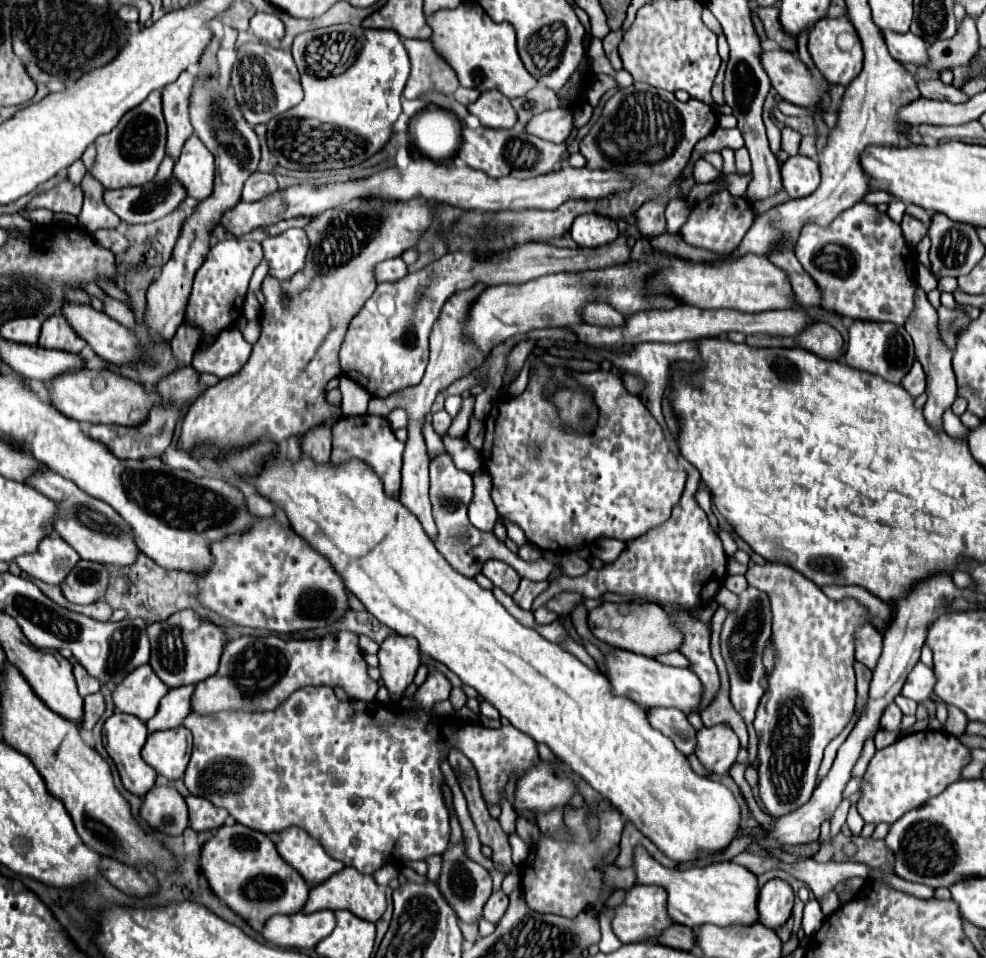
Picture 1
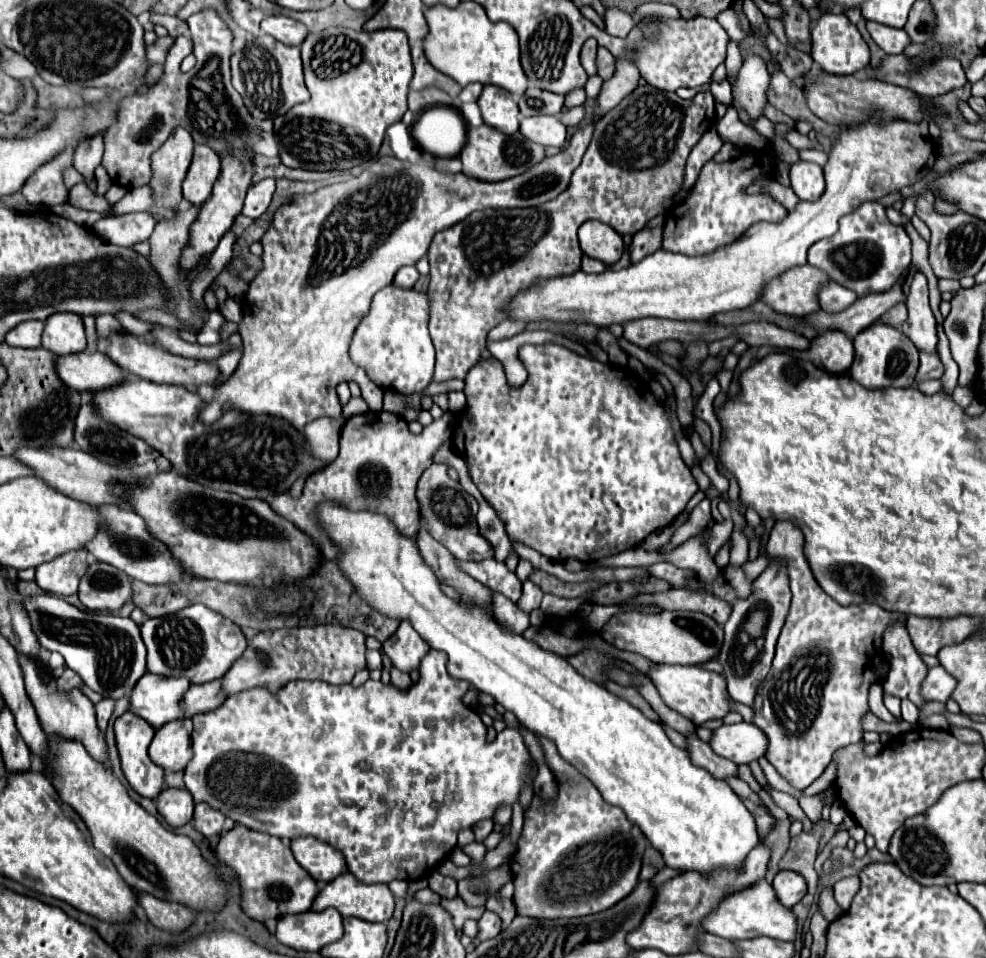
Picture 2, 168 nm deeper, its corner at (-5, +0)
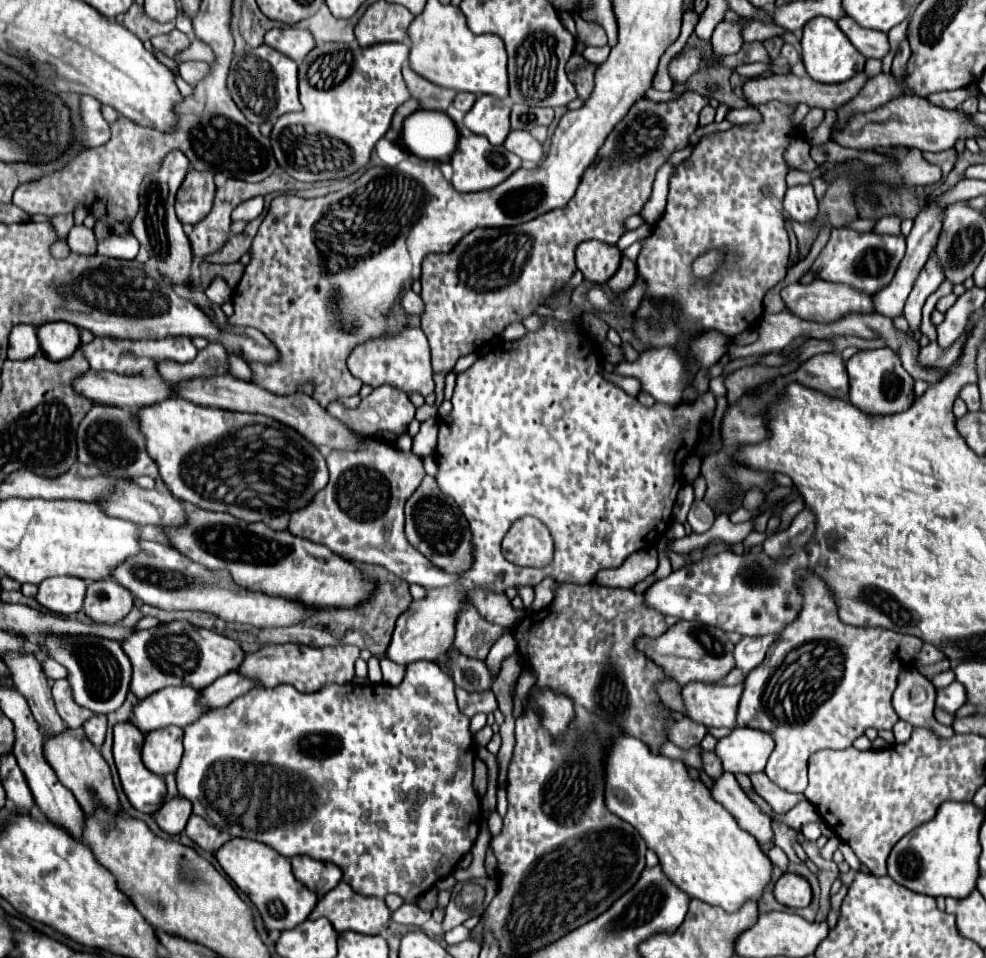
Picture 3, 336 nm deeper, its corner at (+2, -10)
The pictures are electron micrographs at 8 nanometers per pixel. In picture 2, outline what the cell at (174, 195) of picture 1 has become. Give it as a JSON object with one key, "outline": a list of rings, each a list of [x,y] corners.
{"outline":[[[81,182],[80,185],[74,185],[68,193],[68,203],[78,207],[78,209],[86,209],[86,211],[98,211],[98,213],[106,213],[110,209],[110,205],[106,203],[104,196],[98,196],[90,191],[88,185]]]}

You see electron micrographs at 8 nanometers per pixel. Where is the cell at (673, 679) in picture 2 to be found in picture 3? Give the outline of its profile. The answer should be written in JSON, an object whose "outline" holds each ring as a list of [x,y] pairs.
{"outline":[[[687,683],[681,687],[681,697],[685,705],[685,715],[711,727],[735,727],[737,703],[741,697],[743,685],[727,687],[715,683]]]}

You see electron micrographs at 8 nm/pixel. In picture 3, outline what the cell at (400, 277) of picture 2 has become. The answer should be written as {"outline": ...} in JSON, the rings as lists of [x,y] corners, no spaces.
{"outline":[[[411,289],[403,293],[401,305],[403,305],[403,309],[405,309],[409,315],[421,315],[421,313],[423,313],[423,301],[421,301],[421,297],[419,297],[417,293],[413,293]]]}

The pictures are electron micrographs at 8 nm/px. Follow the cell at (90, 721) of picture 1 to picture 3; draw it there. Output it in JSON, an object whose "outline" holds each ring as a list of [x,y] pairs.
{"outline":[[[93,715],[85,725],[83,725],[85,733],[89,735],[89,741],[99,749],[103,739],[105,739],[105,731],[107,731],[107,717],[105,715]]]}

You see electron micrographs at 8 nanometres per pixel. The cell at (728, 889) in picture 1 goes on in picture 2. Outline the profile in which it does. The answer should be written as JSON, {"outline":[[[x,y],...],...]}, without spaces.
{"outline":[[[760,881],[760,885],[752,885],[754,889],[744,889],[744,893],[736,893],[732,897],[726,897],[718,909],[714,909],[706,921],[704,929],[712,935],[730,939],[730,941],[744,941],[744,939],[754,939],[754,937],[772,937],[780,941],[796,941],[798,939],[798,917],[792,909],[784,907],[772,885],[766,881]]]}

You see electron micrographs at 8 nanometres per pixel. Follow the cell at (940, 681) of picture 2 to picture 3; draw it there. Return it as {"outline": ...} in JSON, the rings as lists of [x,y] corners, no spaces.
{"outline":[[[953,681],[949,687],[937,689],[937,699],[935,699],[935,707],[947,711],[947,713],[955,713],[961,705],[965,703],[965,687],[957,681]]]}

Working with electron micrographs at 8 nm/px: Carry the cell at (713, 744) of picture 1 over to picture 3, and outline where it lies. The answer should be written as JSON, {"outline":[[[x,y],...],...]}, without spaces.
{"outline":[[[737,727],[731,735],[719,739],[715,753],[719,755],[725,771],[749,775],[765,769],[773,747],[775,743],[771,735],[757,729]]]}

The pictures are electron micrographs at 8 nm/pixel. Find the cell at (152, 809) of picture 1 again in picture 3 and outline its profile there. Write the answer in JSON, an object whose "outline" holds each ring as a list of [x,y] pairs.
{"outline":[[[175,797],[171,801],[165,801],[161,805],[161,809],[153,817],[155,817],[157,825],[165,833],[177,835],[177,833],[181,833],[185,829],[189,815],[191,815],[191,803],[189,803],[189,799]]]}

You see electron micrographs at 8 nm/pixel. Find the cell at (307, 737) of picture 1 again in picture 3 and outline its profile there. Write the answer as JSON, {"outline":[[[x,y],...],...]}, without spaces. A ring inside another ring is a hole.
{"outline":[[[417,661],[407,665],[401,685],[327,685],[315,693],[299,693],[293,685],[277,685],[273,689],[255,687],[249,693],[237,697],[227,707],[205,711],[195,723],[185,727],[185,753],[181,767],[177,769],[179,795],[193,803],[193,813],[201,815],[217,829],[227,829],[231,837],[247,837],[273,847],[283,857],[309,855],[317,861],[331,861],[343,871],[343,881],[359,895],[383,899],[387,893],[401,895],[407,903],[413,903],[419,895],[433,887],[439,879],[447,877],[457,861],[473,847],[481,825],[481,803],[473,789],[473,737],[469,731],[469,717],[457,707],[453,679],[433,661]],[[417,733],[433,733],[433,761],[417,755]]]}

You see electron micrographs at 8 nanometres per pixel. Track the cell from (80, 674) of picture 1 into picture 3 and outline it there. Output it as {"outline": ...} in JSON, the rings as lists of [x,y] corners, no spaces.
{"outline":[[[57,679],[57,681],[55,681],[55,685],[53,685],[53,699],[55,699],[55,707],[57,707],[59,715],[61,715],[61,719],[63,719],[65,725],[71,727],[71,729],[81,727],[81,725],[93,715],[93,711],[89,711],[89,709],[85,709],[85,707],[79,707],[79,705],[73,701],[67,679]]]}

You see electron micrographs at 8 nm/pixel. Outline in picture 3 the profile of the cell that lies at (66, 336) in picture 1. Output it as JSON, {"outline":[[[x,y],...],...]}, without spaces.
{"outline":[[[61,321],[37,327],[37,337],[43,353],[53,361],[69,359],[79,345],[79,329]]]}

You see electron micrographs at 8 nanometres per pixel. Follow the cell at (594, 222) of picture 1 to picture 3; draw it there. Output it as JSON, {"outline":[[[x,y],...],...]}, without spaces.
{"outline":[[[585,241],[575,251],[577,269],[591,283],[605,283],[617,271],[621,251],[615,245],[601,241]]]}

